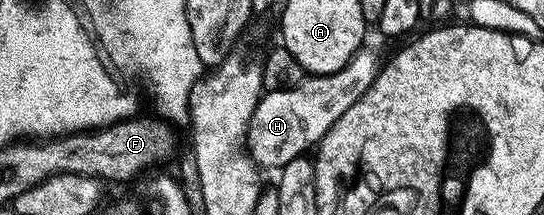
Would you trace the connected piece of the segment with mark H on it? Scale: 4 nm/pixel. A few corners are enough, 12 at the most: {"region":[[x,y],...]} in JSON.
{"region":[[363,46],[332,74],[259,96],[246,150],[281,170],[324,139],[370,89]]}

